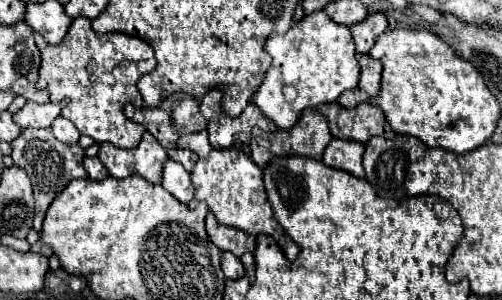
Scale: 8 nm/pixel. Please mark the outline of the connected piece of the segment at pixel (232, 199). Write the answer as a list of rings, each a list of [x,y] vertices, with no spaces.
[[[207,131],[189,133],[189,135],[179,137],[177,147],[191,149],[199,155],[199,161],[195,163],[195,167],[191,171],[191,181],[193,181],[193,187],[195,187],[195,197],[189,203],[191,209],[199,201],[205,201],[209,205],[209,209],[215,213],[215,217],[219,219],[219,223],[229,225],[229,227],[237,227],[237,229],[241,229],[249,235],[259,235],[259,233],[271,235],[289,259],[297,257],[299,247],[289,239],[285,229],[273,217],[273,209],[267,201],[265,187],[263,187],[261,167],[255,165],[251,161],[251,157],[245,155],[243,149],[239,149],[239,147],[235,147],[235,149],[215,149],[207,141]]]

